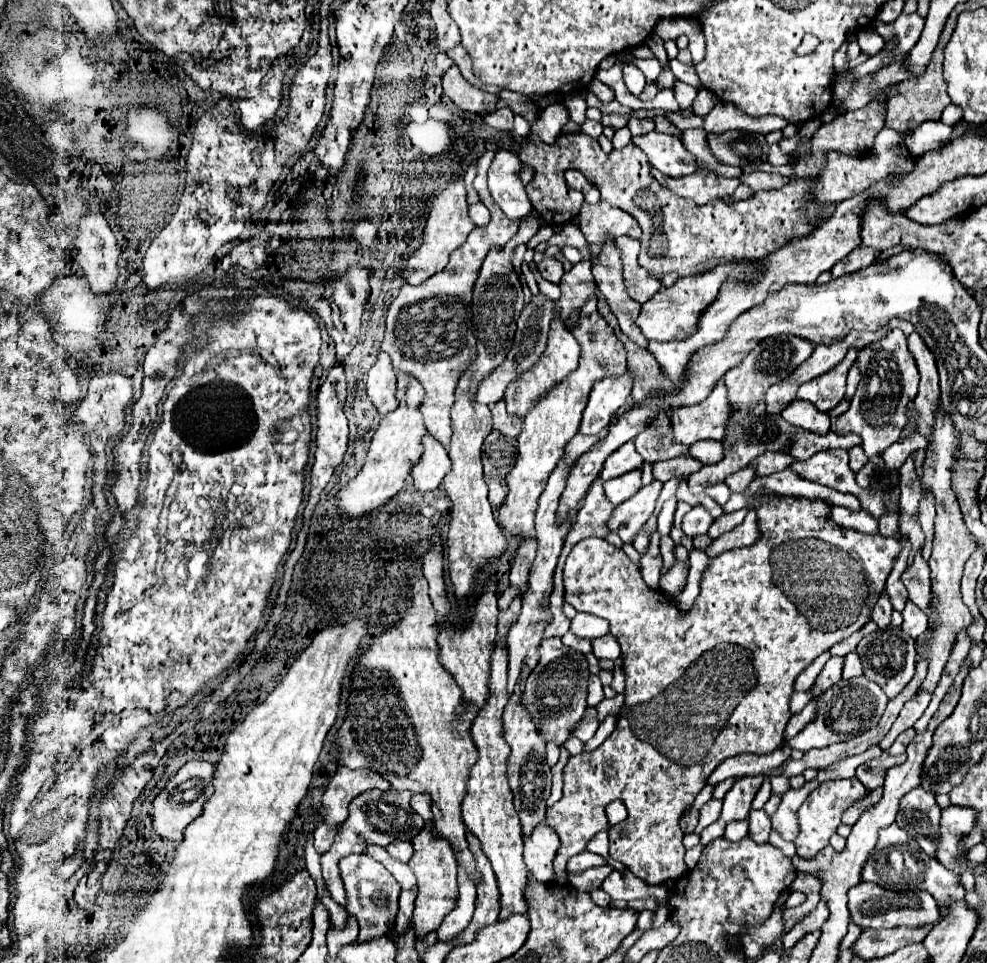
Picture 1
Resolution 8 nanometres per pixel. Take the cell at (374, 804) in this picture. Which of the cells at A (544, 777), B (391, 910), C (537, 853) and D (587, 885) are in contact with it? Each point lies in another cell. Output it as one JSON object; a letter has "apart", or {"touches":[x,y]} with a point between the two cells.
{"A":"apart","B":{"touches":[340,876]},"C":"apart","D":"apart"}

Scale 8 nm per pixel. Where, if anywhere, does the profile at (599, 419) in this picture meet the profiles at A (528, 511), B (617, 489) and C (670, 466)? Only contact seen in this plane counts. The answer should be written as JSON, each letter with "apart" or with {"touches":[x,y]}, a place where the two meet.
{"A":{"touches":[591,390]},"B":"apart","C":"apart"}

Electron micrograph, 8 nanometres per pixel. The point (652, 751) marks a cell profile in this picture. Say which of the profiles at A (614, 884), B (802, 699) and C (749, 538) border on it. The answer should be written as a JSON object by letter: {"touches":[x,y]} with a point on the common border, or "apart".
{"A":{"touches":[643,879]},"B":{"touches":[789,703]},"C":{"touches":[745,546]}}

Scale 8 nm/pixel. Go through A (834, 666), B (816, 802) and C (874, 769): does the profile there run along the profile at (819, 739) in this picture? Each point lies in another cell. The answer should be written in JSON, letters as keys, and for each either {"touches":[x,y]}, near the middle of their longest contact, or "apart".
{"A":{"touches":[833,685]},"B":"apart","C":"apart"}

